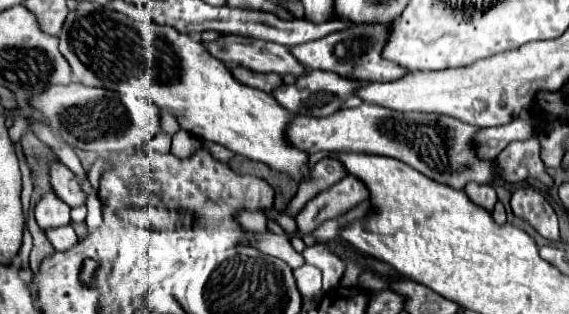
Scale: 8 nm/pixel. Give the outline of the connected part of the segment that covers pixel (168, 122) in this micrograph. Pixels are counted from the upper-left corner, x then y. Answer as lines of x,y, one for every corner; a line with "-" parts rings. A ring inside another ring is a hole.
162,112
160,114
161,116
161,129
165,131
166,133
173,136
179,129
179,123
177,122
177,119
166,112

